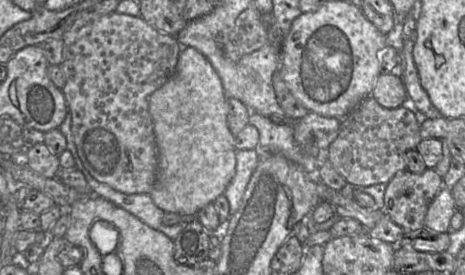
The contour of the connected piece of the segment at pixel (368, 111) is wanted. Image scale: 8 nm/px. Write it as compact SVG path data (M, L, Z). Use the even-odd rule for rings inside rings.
M369 95L341 120L338 134L327 148L327 160L354 187L387 184L398 172L406 170L406 153L415 150L421 140L420 124L411 110L403 106L384 108Z

